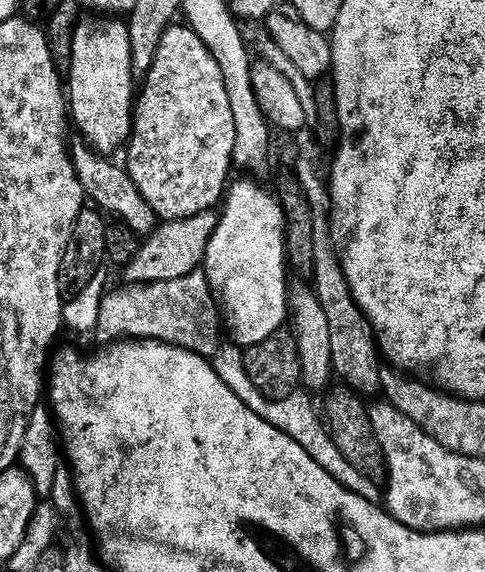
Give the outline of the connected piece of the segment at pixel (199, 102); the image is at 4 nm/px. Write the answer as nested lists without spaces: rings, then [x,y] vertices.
[[[182,23],[171,25],[164,39],[160,39],[156,59],[146,72],[136,97],[134,124],[128,142],[130,154],[124,160],[132,183],[136,183],[140,195],[144,195],[159,218],[179,221],[200,215],[200,211],[214,209],[223,200],[228,189],[226,176],[232,173],[235,147],[236,122],[232,119],[224,75],[216,59],[212,59],[208,47],[204,47],[193,29]]]

